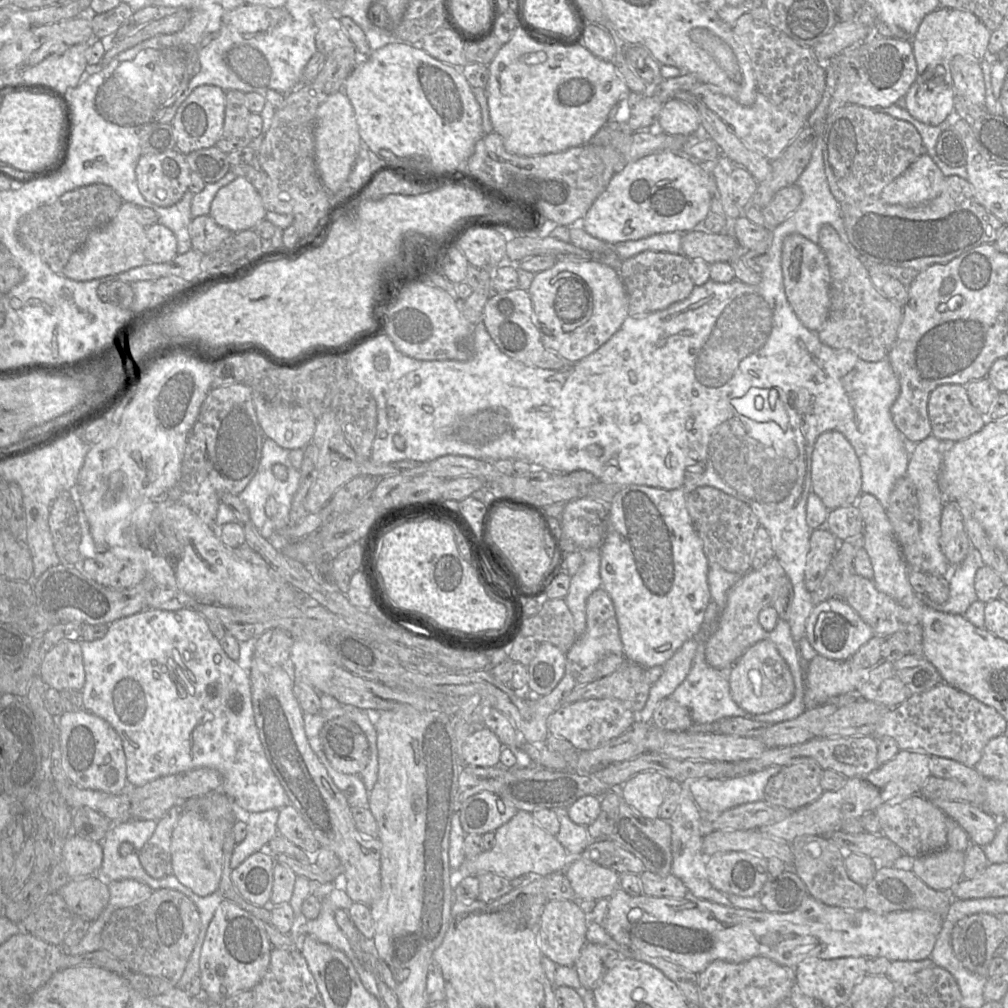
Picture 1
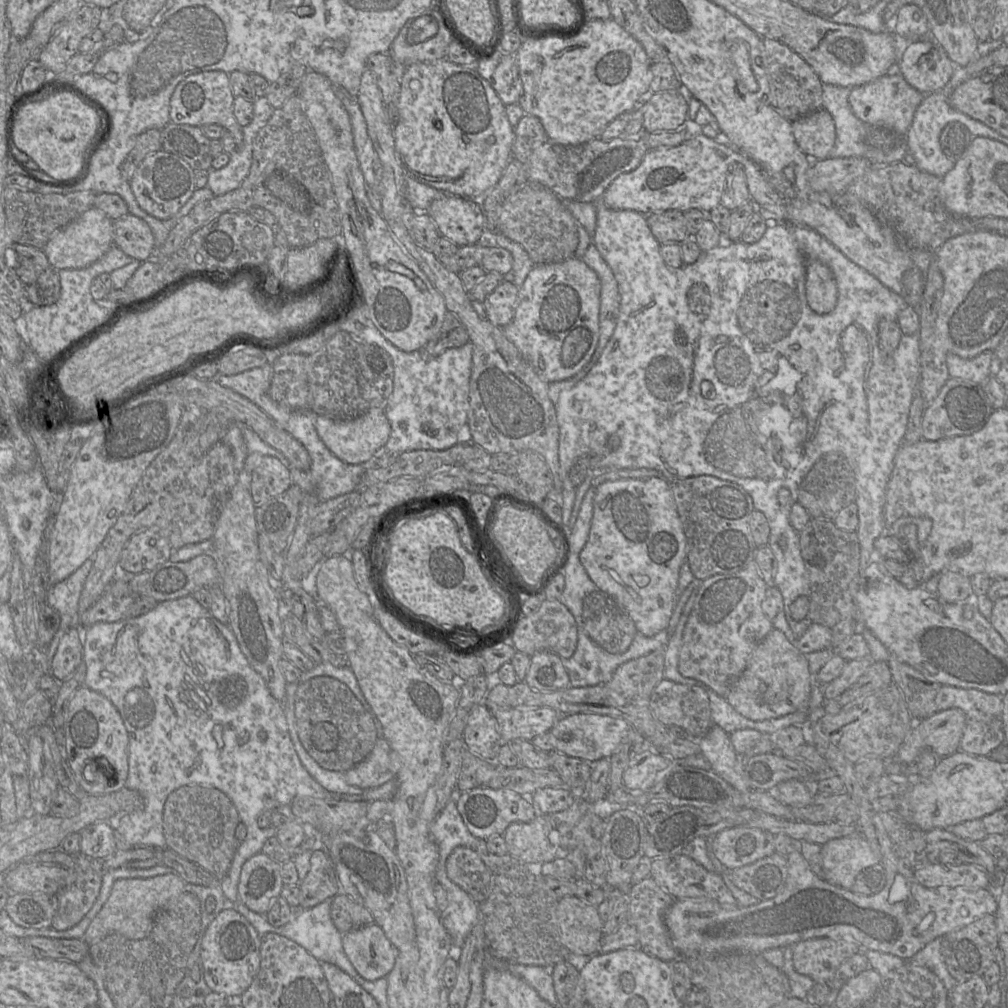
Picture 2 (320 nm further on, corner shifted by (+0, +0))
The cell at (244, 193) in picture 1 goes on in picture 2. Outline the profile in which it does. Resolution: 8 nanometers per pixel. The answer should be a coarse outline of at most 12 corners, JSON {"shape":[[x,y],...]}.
{"shape":[[228,73],[190,75],[171,97],[170,122],[218,124],[242,147]]}

